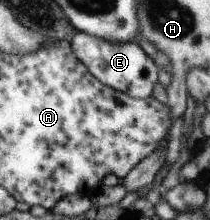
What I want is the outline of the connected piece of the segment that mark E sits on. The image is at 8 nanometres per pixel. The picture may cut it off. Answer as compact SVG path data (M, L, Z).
M79 31L70 42L80 61L83 61L84 65L87 65L88 69L107 86L129 93L135 98L149 98L154 93L160 69L154 58L152 59L142 49L139 39L129 42L112 42Z

